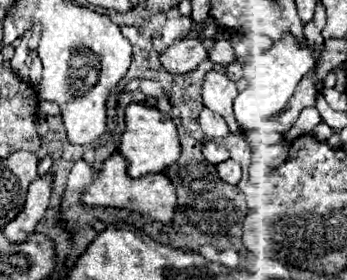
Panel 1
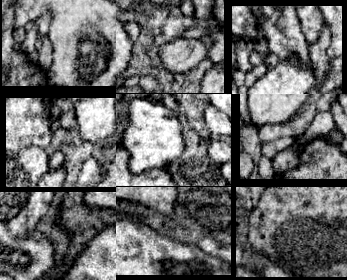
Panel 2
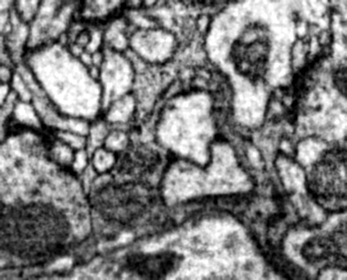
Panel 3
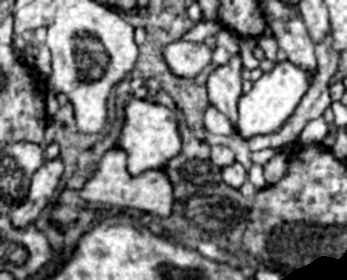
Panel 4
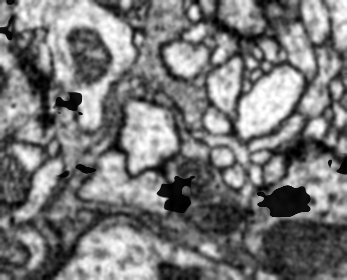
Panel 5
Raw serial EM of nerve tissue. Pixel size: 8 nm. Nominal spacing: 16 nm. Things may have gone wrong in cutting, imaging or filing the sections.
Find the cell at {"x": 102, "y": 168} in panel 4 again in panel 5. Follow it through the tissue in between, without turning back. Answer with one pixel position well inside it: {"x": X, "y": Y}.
{"x": 111, "y": 184}

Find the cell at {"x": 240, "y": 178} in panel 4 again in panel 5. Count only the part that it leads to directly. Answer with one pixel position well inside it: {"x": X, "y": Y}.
{"x": 235, "y": 178}

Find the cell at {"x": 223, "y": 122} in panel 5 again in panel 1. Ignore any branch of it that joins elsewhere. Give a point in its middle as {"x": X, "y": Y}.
{"x": 214, "y": 125}

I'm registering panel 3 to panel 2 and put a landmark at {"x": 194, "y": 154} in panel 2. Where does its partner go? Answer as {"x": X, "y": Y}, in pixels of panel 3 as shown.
{"x": 143, "y": 144}

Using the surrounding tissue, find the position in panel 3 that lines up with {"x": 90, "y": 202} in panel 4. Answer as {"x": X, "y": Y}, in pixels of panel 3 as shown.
{"x": 245, "y": 195}

